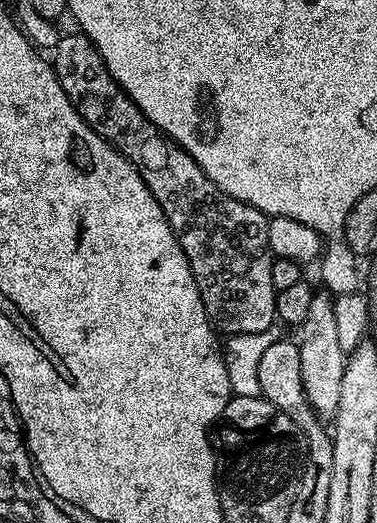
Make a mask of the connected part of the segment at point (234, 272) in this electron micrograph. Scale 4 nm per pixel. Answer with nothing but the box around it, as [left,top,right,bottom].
[54,31,276,334]

